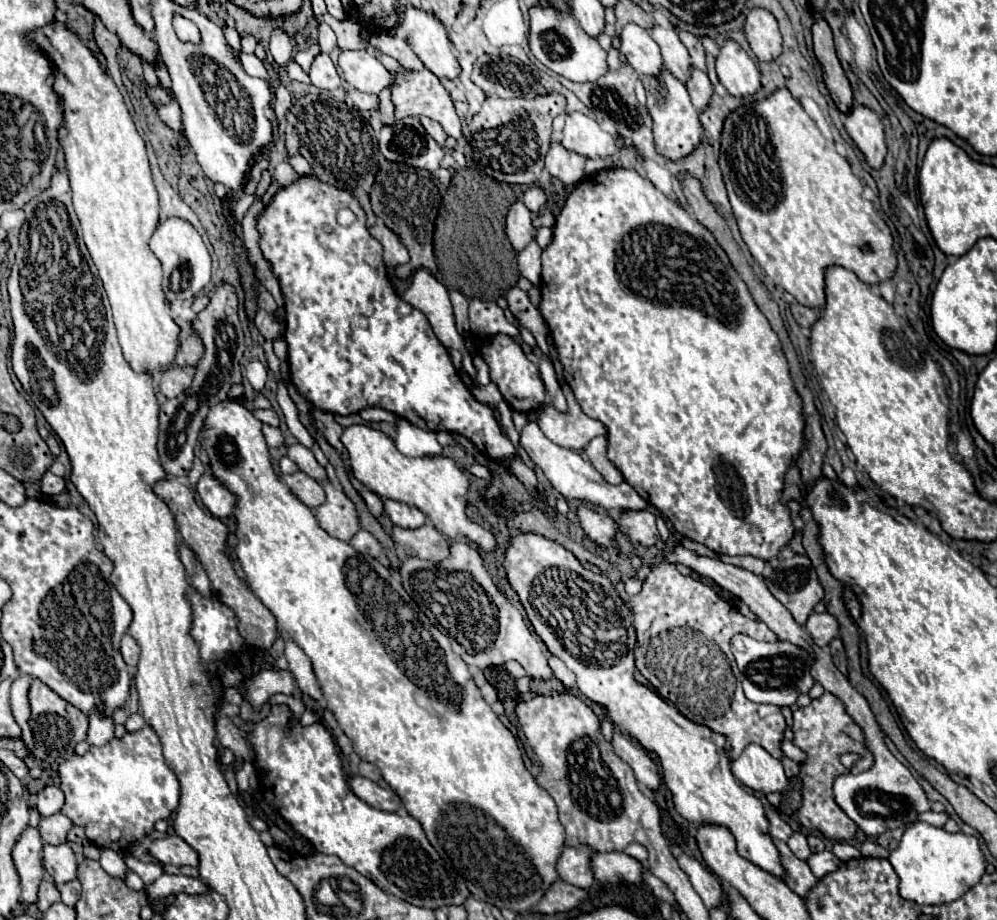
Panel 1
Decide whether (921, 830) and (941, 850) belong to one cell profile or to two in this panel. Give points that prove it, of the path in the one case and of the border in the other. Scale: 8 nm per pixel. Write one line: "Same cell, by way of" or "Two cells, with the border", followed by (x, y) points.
Same cell, by way of (935, 843)

